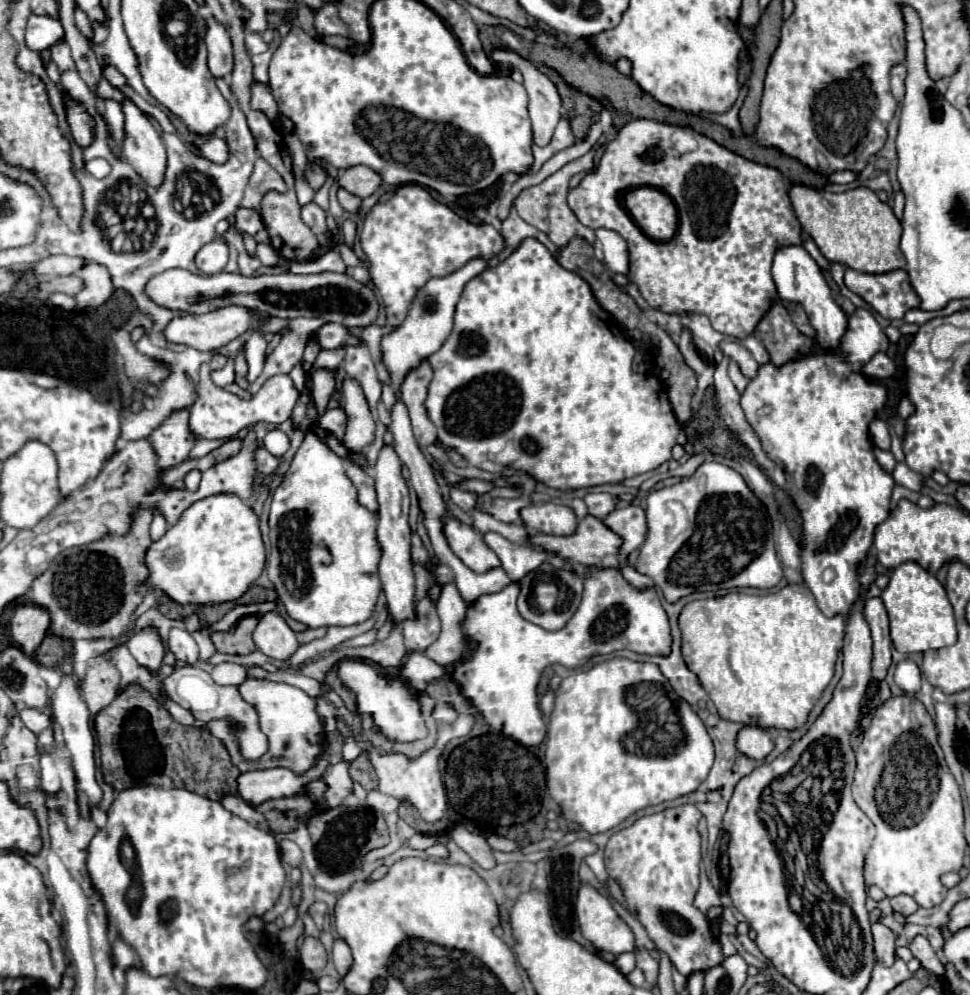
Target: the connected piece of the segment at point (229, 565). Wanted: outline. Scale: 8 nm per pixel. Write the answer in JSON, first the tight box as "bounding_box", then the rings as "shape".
{"bounding_box":[145,494,265,604],"shape":[[[217,494],[217,496],[211,496],[211,498],[203,498],[195,504],[191,504],[183,516],[179,518],[179,522],[165,532],[165,536],[157,542],[153,542],[147,552],[145,552],[145,566],[149,568],[149,576],[145,580],[147,588],[151,588],[155,594],[167,594],[173,602],[177,604],[221,604],[221,602],[231,602],[231,600],[237,600],[241,598],[247,588],[261,576],[263,572],[263,566],[265,566],[265,546],[263,546],[263,540],[261,540],[261,532],[259,532],[259,518],[255,516],[255,512],[239,498],[235,498],[235,494]]]}

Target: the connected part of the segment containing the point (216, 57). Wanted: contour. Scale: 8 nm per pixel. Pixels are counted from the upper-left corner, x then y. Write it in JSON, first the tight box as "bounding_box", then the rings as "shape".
{"bounding_box":[205,18,233,76],"shape":[[[205,18],[207,32],[205,32],[205,44],[207,44],[207,62],[213,76],[227,76],[233,70],[233,50],[231,40],[223,24],[219,24],[215,18]]]}

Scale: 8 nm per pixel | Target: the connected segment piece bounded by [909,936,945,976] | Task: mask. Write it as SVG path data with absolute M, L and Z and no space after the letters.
M915 936L913 942L909 944L909 950L913 952L913 956L921 962L921 966L923 966L925 970L929 970L929 972L933 972L933 974L937 974L937 976L943 976L943 974L945 974L945 966L943 966L943 964L939 962L939 958L935 956L935 952L933 952L933 948L929 946L927 938Z

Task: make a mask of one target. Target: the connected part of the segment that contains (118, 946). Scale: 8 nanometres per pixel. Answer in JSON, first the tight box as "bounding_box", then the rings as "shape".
{"bounding_box":[111,936,139,970],"shape":[[[115,936],[115,940],[111,942],[111,948],[113,948],[113,958],[115,958],[115,964],[121,968],[121,970],[127,970],[131,966],[139,966],[139,958],[135,954],[135,950],[123,942],[119,936]]]}

